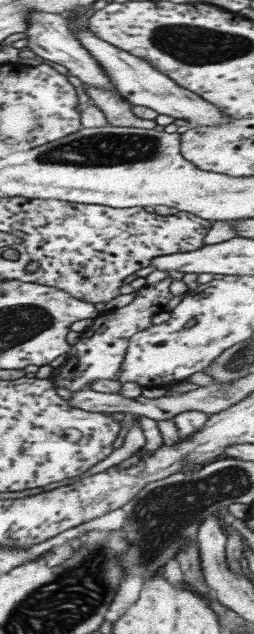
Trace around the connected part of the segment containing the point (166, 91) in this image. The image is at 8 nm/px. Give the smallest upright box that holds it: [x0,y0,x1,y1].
[72,27,230,128]

